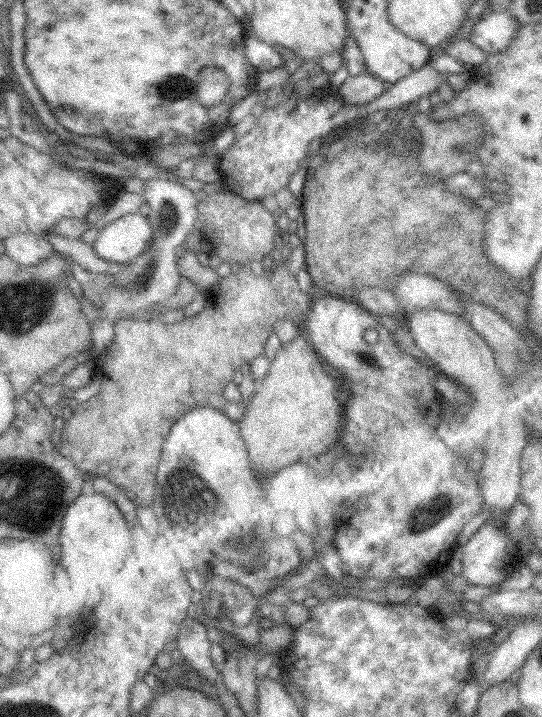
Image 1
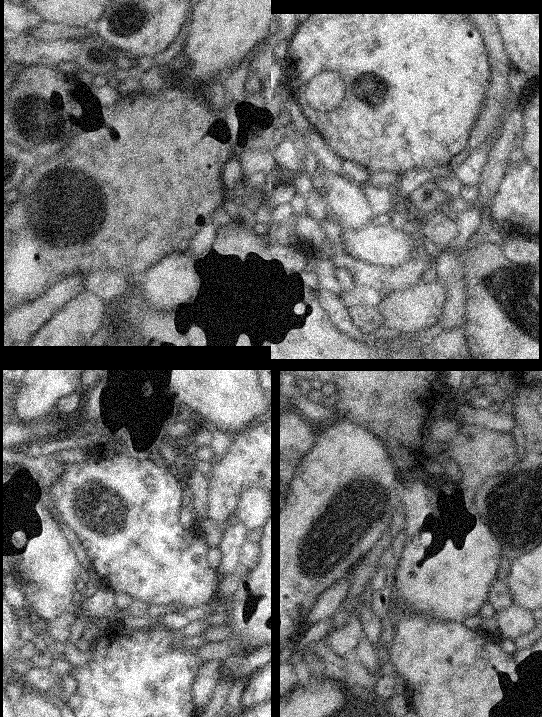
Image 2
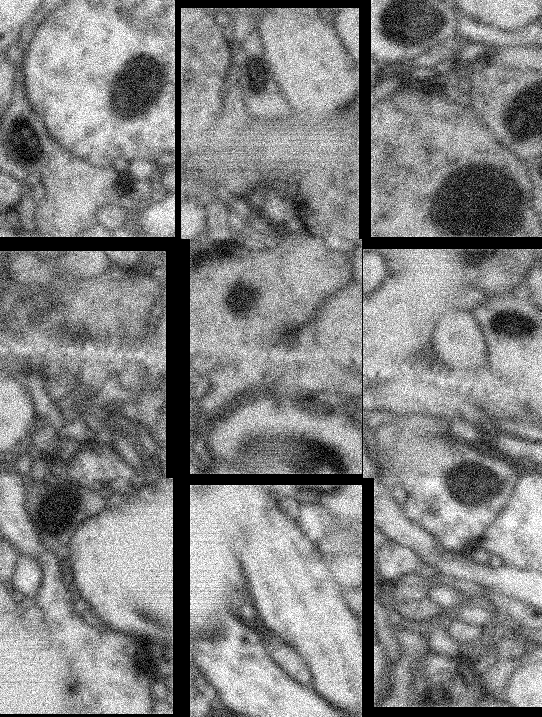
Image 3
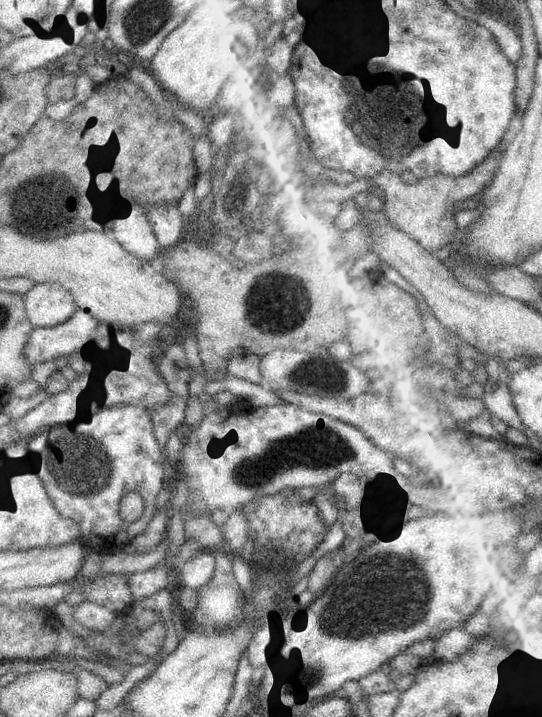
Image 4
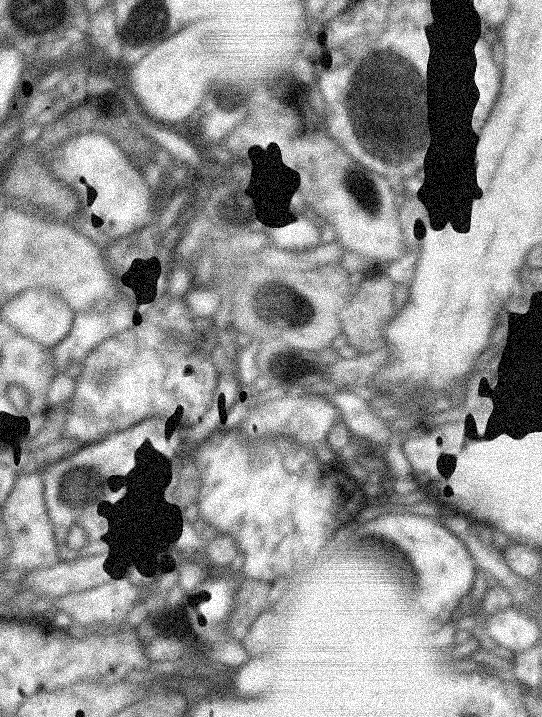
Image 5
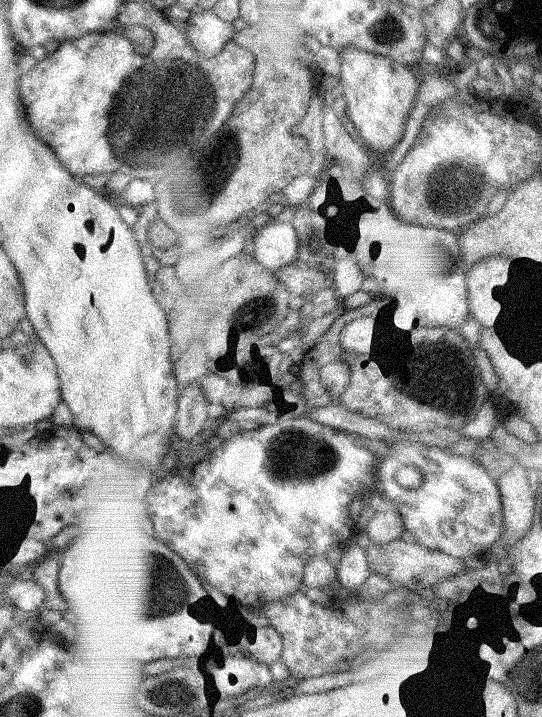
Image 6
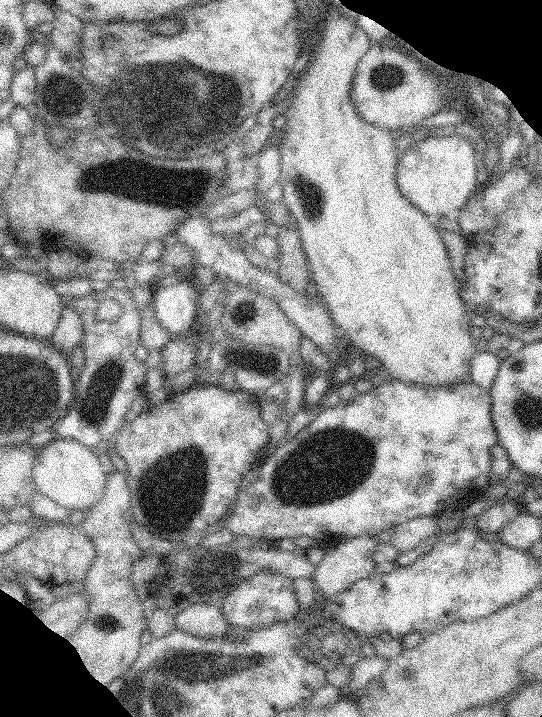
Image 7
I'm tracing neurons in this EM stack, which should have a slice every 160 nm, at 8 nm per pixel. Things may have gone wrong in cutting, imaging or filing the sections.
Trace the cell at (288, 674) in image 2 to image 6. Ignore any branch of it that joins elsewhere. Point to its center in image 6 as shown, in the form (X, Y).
(264, 646)

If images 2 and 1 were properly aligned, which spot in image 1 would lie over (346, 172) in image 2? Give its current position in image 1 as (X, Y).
(196, 162)

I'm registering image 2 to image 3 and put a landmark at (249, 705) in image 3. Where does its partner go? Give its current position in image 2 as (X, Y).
(327, 708)

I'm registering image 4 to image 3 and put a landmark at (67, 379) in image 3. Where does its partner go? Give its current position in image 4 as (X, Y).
(486, 380)

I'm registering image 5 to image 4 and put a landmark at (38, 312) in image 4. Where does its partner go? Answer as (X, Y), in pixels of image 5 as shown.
(37, 337)

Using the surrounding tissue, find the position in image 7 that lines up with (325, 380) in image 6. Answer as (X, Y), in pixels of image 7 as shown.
(242, 438)

